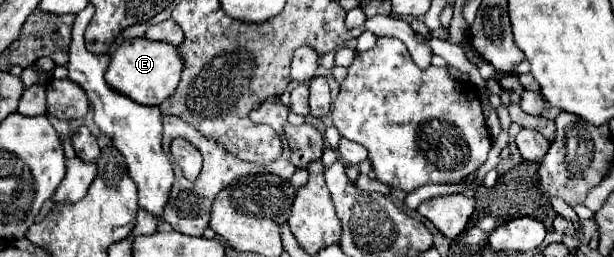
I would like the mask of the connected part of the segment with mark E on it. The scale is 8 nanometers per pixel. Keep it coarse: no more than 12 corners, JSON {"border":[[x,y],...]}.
{"border":[[124,40],[106,82],[144,106],[170,98],[180,82],[176,46]]}

